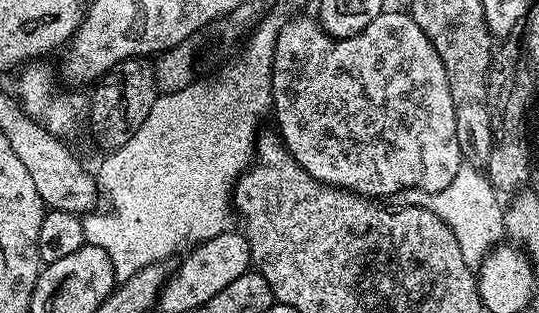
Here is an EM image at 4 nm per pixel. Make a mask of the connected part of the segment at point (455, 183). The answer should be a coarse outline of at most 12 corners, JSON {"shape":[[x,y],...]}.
{"shape":[[463,164],[444,191],[402,189],[397,207],[432,211],[481,265],[506,232],[500,194]]}

